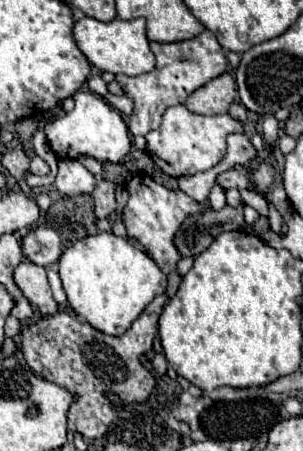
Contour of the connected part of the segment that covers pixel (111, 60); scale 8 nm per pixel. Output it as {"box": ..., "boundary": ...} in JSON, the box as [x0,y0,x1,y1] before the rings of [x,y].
{"box":[73,17,155,75],"boundary":[[[81,17],[75,27],[73,27],[73,37],[81,53],[89,59],[91,65],[95,65],[99,71],[109,71],[109,73],[125,73],[125,75],[141,75],[149,73],[155,67],[155,57],[149,49],[149,41],[145,35],[145,19],[131,19],[123,21],[115,17],[109,23],[97,21],[93,17]]]}

